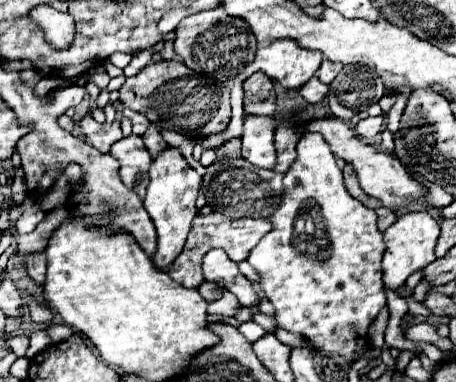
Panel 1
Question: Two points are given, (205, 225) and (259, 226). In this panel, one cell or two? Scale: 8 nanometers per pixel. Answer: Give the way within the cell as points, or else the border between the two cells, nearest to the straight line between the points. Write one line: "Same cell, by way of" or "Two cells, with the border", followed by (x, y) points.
Same cell, by way of (243, 231)

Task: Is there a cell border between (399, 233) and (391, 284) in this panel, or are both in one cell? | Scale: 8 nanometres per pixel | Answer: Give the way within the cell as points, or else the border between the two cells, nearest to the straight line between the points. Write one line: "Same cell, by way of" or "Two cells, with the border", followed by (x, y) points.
Same cell, by way of (397, 259)

